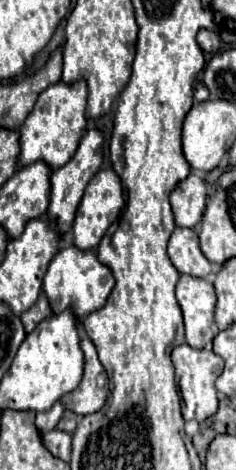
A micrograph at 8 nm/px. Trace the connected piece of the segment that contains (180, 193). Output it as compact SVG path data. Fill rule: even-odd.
M190 174L186 180L182 180L170 194L176 226L194 228L204 216L206 198L208 198L208 188L198 174Z

